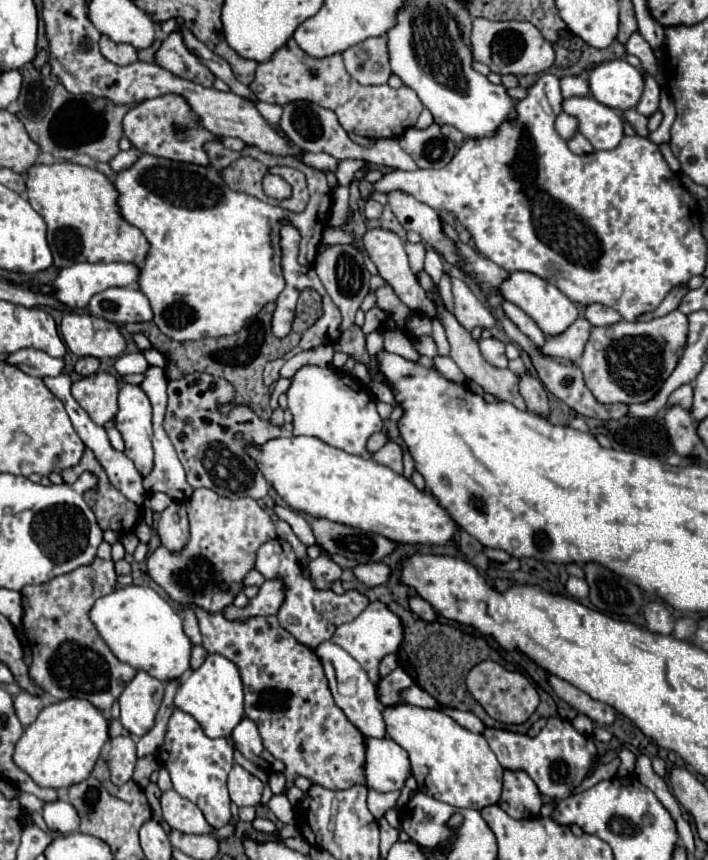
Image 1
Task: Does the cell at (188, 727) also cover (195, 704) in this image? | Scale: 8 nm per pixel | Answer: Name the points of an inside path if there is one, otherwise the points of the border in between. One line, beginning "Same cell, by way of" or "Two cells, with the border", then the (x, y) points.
Two cells, with the border (176, 708), (194, 717), (207, 737), (230, 740)

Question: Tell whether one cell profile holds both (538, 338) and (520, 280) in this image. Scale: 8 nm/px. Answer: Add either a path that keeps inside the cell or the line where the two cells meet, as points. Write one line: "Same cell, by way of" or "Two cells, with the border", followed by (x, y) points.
Two cells, with the border (504, 300), (514, 303), (525, 311), (539, 325), (546, 338)

